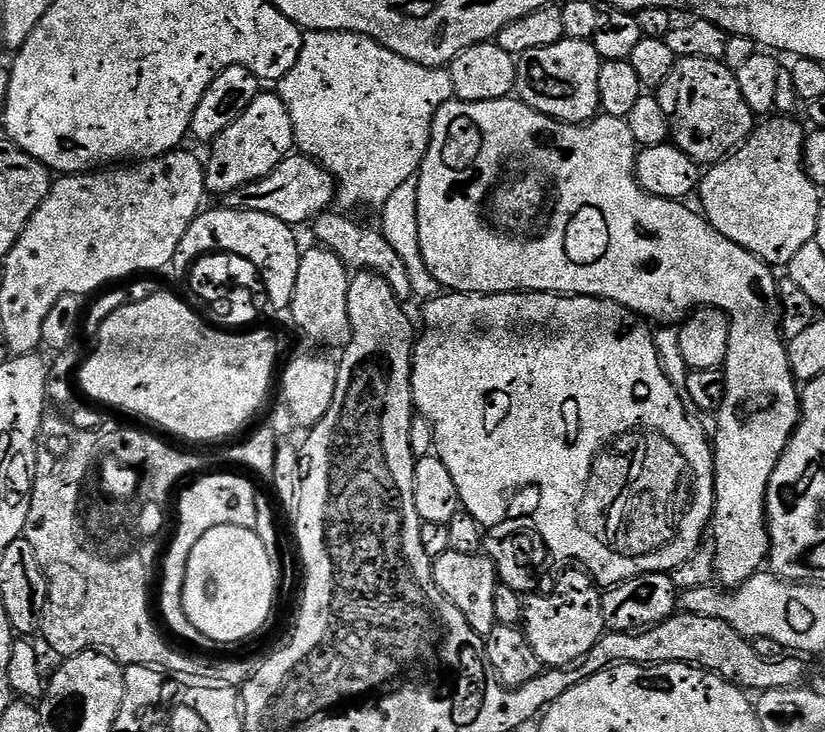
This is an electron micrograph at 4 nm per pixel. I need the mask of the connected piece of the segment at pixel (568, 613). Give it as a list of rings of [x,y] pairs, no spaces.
[[[534,594],[524,600],[522,627],[530,647],[534,649],[534,654],[538,654],[545,669],[570,668],[579,664],[586,654],[590,654],[592,647],[600,641],[606,631],[603,616],[581,614],[557,599],[541,600]]]

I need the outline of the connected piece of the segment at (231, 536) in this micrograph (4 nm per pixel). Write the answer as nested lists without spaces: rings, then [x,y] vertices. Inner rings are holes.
[[[214,526],[190,550],[182,590],[186,618],[213,645],[250,639],[272,616],[272,603],[276,600],[276,568],[272,564],[274,558],[262,546],[262,538],[255,530]]]

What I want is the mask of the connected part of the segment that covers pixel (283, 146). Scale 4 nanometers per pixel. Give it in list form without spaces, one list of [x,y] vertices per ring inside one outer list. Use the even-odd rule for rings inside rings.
[[[261,91],[254,102],[250,102],[246,114],[211,141],[212,153],[208,160],[206,156],[204,187],[209,193],[217,192],[220,198],[227,197],[229,192],[266,178],[287,156],[293,155],[295,143],[292,119],[282,98],[275,91]]]

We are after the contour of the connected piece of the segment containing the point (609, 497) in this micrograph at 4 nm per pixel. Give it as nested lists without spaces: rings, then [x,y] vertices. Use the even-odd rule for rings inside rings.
[[[449,291],[447,294],[441,294],[428,300],[427,303],[423,305],[423,308],[424,332],[422,328],[414,344],[414,359],[412,362],[412,403],[415,411],[419,413],[419,415],[425,416],[432,424],[432,439],[434,441],[435,455],[440,457],[441,462],[446,466],[446,470],[450,470],[450,478],[454,478],[454,486],[458,486],[458,494],[460,495],[460,503],[463,511],[468,512],[475,520],[484,525],[485,529],[490,530],[496,524],[505,523],[505,521],[509,519],[512,503],[510,499],[508,499],[508,496],[512,496],[512,488],[520,488],[520,484],[540,484],[540,488],[544,488],[544,504],[539,505],[540,528],[548,528],[548,524],[552,524],[552,528],[556,528],[556,520],[568,520],[568,512],[564,512],[564,516],[556,516],[556,508],[560,508],[560,496],[564,496],[564,492],[556,492],[556,488],[564,488],[564,484],[576,484],[576,480],[584,480],[588,484],[588,492],[584,496],[583,503],[588,506],[592,504],[593,508],[592,517],[589,518],[588,524],[586,523],[586,528],[589,532],[600,534],[597,535],[598,543],[552,544],[552,548],[556,548],[556,553],[559,553],[559,556],[577,556],[579,567],[587,572],[596,584],[600,586],[625,584],[626,581],[634,579],[635,576],[645,576],[651,572],[667,572],[670,574],[678,566],[682,566],[682,562],[686,562],[686,558],[693,556],[696,549],[700,547],[702,541],[705,539],[706,529],[709,527],[712,518],[712,509],[716,507],[716,466],[714,463],[714,448],[710,443],[709,437],[707,440],[707,438],[692,425],[692,420],[688,417],[689,409],[686,407],[681,393],[674,390],[670,378],[666,378],[666,374],[662,370],[653,329],[649,327],[641,317],[631,312],[629,308],[624,308],[621,304],[616,304],[613,300],[599,300],[597,296],[565,296],[554,292],[494,292],[491,294],[473,294],[471,292]]]

